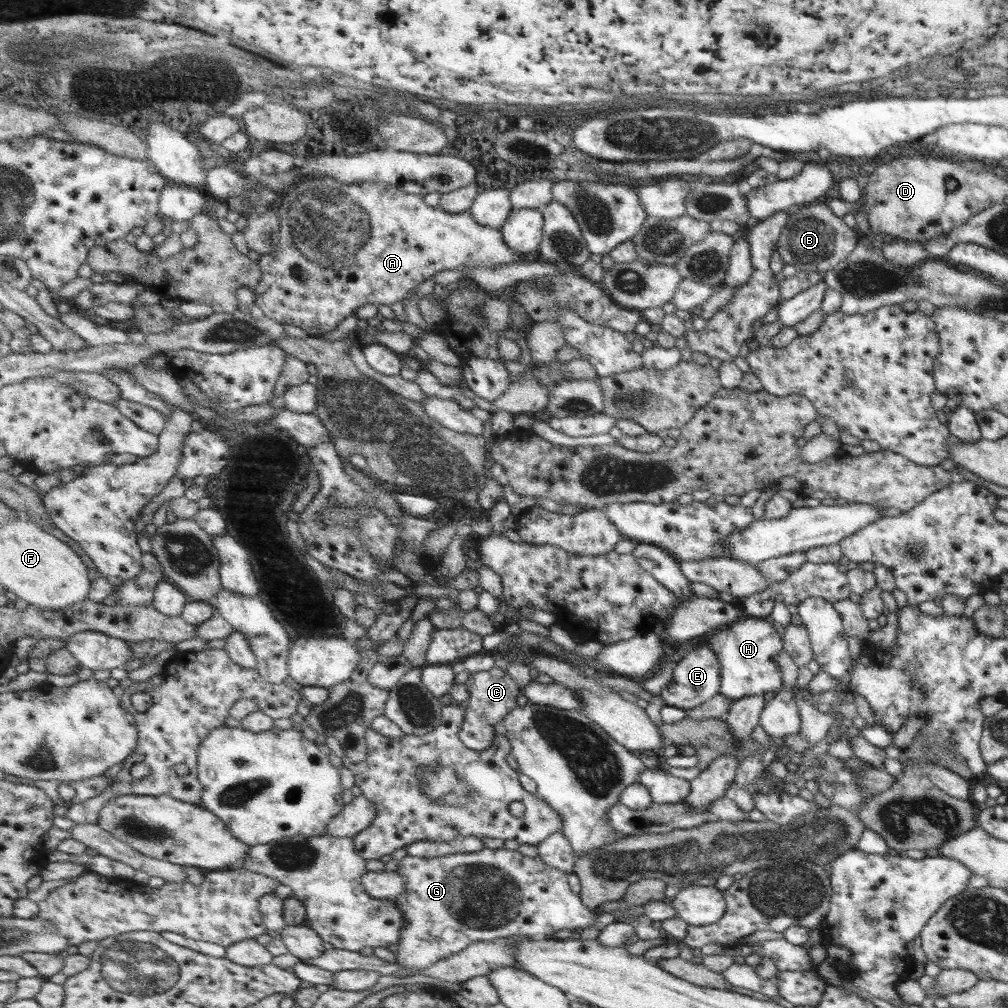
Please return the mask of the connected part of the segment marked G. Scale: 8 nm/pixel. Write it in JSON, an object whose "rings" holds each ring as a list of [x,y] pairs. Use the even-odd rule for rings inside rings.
{"rings":[[[484,848],[479,852],[470,852],[464,854],[450,854],[449,856],[442,856],[439,858],[425,858],[418,856],[408,855],[399,862],[399,869],[397,870],[406,878],[406,891],[396,899],[397,904],[402,908],[404,912],[404,918],[406,924],[400,929],[400,936],[402,941],[399,944],[399,954],[397,955],[398,962],[406,967],[412,969],[412,971],[418,971],[418,969],[426,969],[432,965],[436,965],[437,962],[443,961],[446,958],[450,958],[452,954],[456,954],[466,950],[474,942],[478,941],[495,941],[502,937],[524,937],[532,936],[538,939],[548,939],[552,937],[556,932],[560,930],[572,930],[573,932],[579,932],[580,930],[586,930],[586,928],[592,928],[596,922],[598,922],[598,915],[592,912],[592,908],[584,902],[582,894],[576,893],[572,889],[571,879],[568,873],[562,869],[558,869],[555,866],[550,866],[540,856],[537,858],[530,858],[526,854],[522,854],[520,850],[508,850],[508,848],[500,848],[498,850],[492,850],[492,848]]]}

